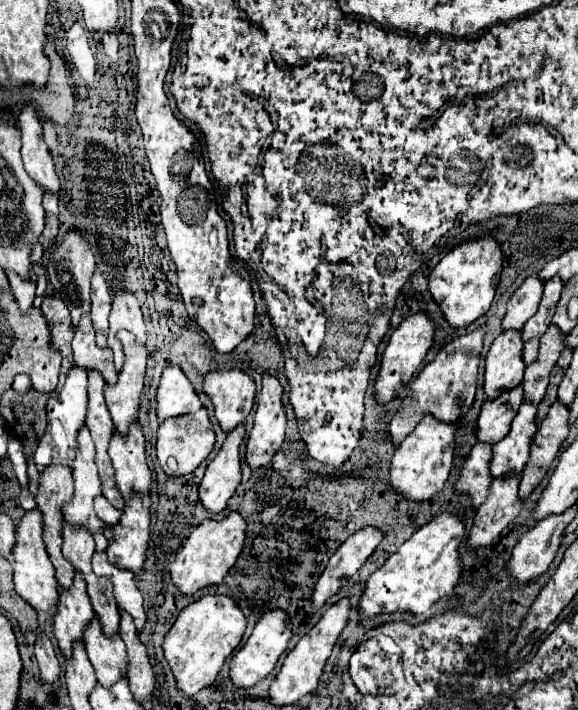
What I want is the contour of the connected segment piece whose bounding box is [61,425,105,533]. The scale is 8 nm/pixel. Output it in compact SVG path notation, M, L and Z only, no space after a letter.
M83 425L81 433L77 433L77 457L73 461L73 481L75 481L75 491L73 499L63 505L63 517L71 525L87 527L91 533L97 529L105 527L93 509L93 499L95 495L101 493L101 481L97 475L97 465L93 461L95 449L93 441L89 435L89 429Z

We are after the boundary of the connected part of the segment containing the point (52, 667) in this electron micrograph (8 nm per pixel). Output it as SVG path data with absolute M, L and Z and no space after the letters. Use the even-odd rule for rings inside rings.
M37 629L37 641L35 641L33 651L35 651L35 657L39 661L39 669L41 669L41 675L45 677L45 681L51 681L51 683L57 681L59 673L61 673L61 665L57 661L51 639L41 629Z

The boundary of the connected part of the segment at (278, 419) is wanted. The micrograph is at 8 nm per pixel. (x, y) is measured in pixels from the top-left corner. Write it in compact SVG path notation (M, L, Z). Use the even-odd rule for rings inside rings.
M263 375L257 395L257 411L253 429L245 445L245 463L251 469L267 465L285 439L285 409L281 405L283 387L277 377Z

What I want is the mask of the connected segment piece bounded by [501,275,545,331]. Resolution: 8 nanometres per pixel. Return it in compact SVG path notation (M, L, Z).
M537 275L527 277L523 281L523 285L511 295L511 299L507 303L507 313L505 313L503 321L501 321L503 331L523 329L525 321L529 317L533 317L535 311L537 311L537 305L539 305L541 295L543 295L543 285L545 283L541 283Z

